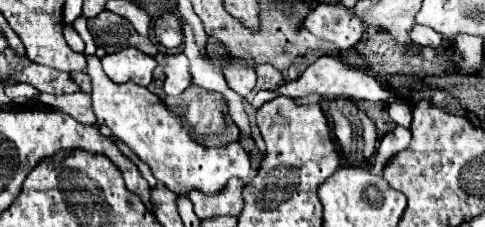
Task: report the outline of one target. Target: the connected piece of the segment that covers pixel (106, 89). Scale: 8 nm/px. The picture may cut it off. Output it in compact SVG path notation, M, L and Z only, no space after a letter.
M96 55L88 57L86 71L92 77L92 105L98 117L98 125L106 125L112 135L126 143L136 153L136 157L150 167L152 175L168 189L174 189L174 193L186 195L188 191L196 189L212 195L220 193L224 183L228 183L232 177L250 177L250 159L240 143L226 147L204 147L194 141L192 133L188 133L188 127L184 121L180 121L180 113L172 113L166 103L146 87L136 83L114 83L104 73Z

